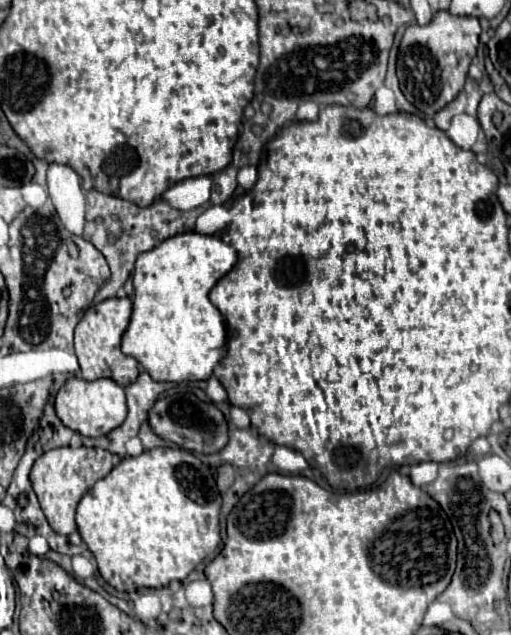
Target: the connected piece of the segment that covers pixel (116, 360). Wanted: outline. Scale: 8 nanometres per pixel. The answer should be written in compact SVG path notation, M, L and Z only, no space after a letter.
M109 298L109 300L103 300L103 302L91 306L91 308L83 314L81 322L79 322L77 328L75 328L75 354L77 354L77 358L79 358L81 374L83 374L85 380L111 378L111 380L115 380L119 386L129 386L129 384L133 384L133 382L137 380L137 376L139 376L139 364L137 364L137 360L131 358L131 356L125 356L125 354L119 350L119 346L121 346L121 336L123 336L123 332L125 332L127 326L129 326L129 318L131 318L131 300L129 300L129 298Z

